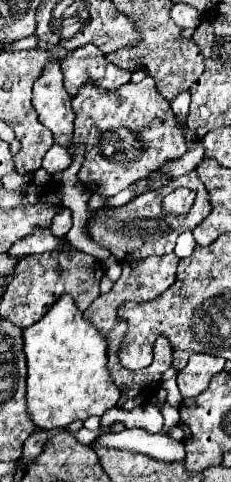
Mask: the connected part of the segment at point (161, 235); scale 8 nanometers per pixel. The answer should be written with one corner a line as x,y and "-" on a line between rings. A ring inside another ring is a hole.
192,170
172,182
168,182
164,188
160,190
150,190
144,192
140,196
136,196
132,202
128,202
126,206
120,208
104,208
92,214
92,218
88,220
88,236
102,248
110,250
110,254
114,254
120,262
138,262
144,260
148,256
160,256
160,254
170,254
174,250
176,238
186,232
186,230
194,230
208,214
212,212
212,204
210,204
210,196
206,186
202,184
202,180
198,178
198,172
-
176,188
192,188
198,196
196,196
196,206
192,206
192,210
186,216
172,216
166,214
162,210
162,198
166,194
170,194

